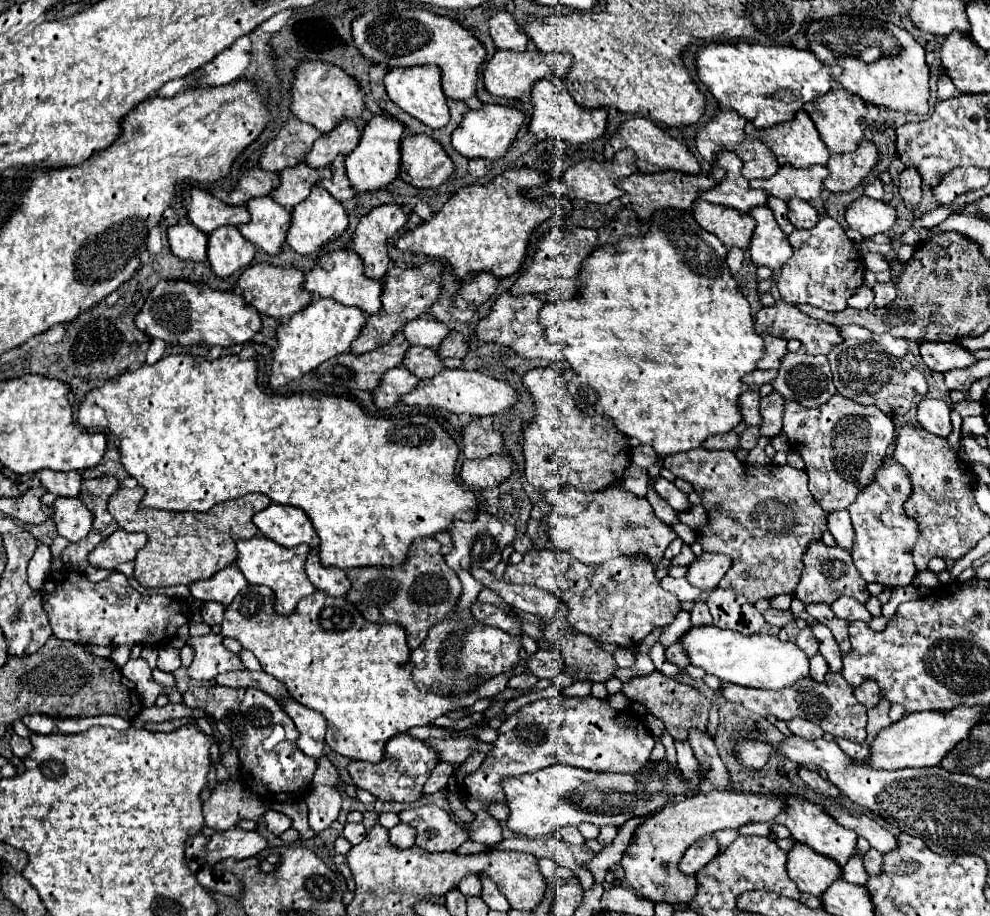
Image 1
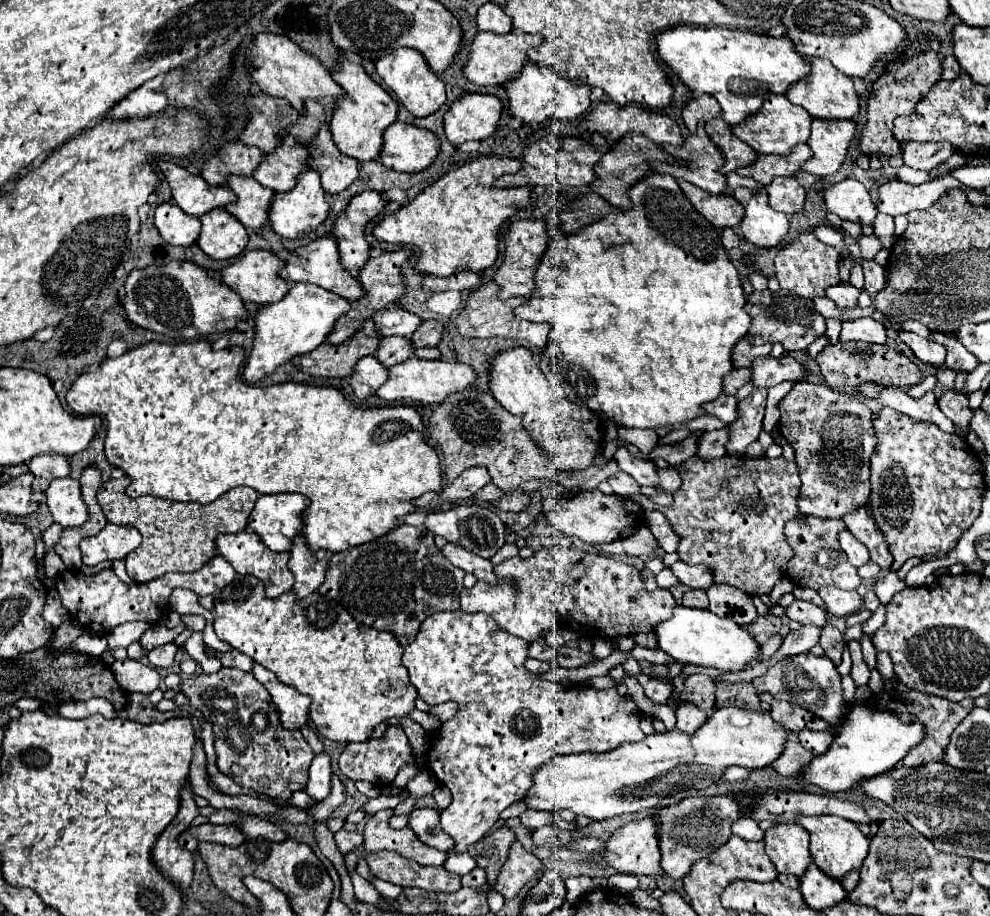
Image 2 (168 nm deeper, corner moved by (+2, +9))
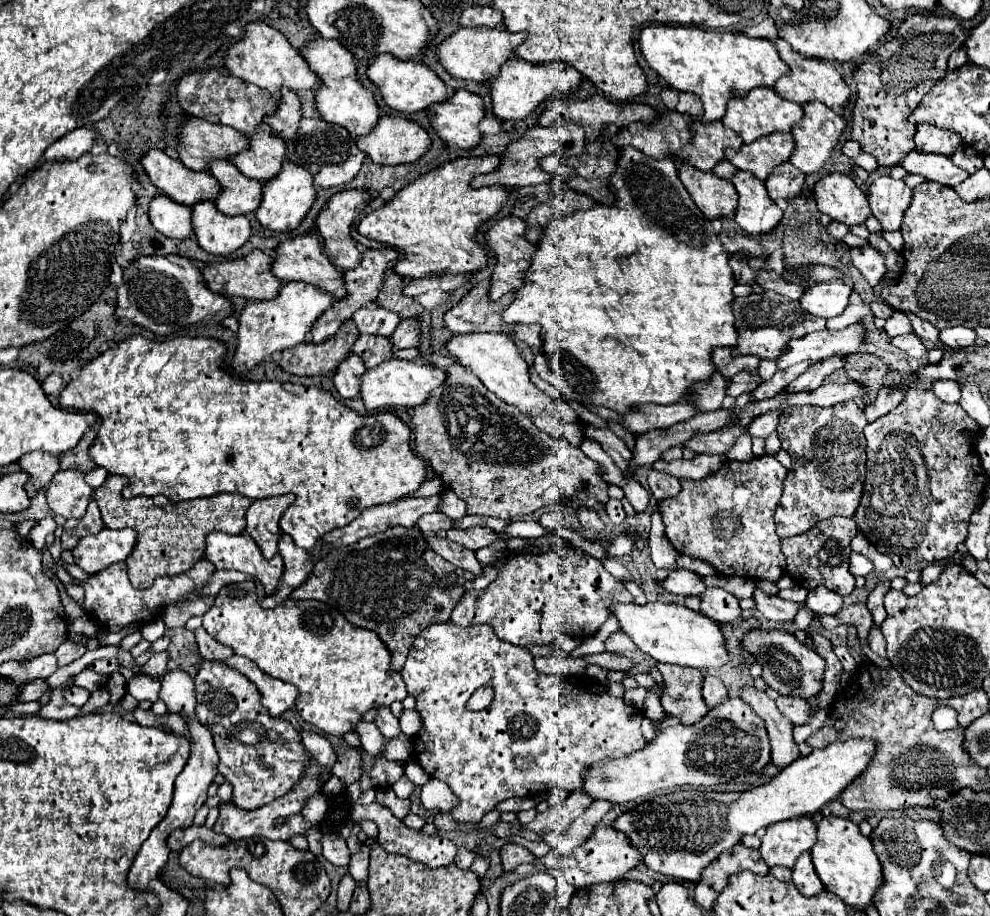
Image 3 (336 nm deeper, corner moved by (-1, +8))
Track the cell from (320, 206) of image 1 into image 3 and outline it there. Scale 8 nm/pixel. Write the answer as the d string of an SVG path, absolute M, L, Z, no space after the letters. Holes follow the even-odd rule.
M287 160L275 178L263 182L263 198L253 214L263 228L273 232L287 232L299 226L299 222L303 220L303 216L307 214L313 202L315 202L315 190L313 190L311 174L305 168Z

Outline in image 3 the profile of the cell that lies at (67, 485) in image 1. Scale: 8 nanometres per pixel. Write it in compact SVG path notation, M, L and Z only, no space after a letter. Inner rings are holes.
M33 452L33 454L25 454L25 458L21 458L21 462L17 462L21 466L23 472L29 474L29 484L25 484L25 490L29 496L35 496L33 490L41 490L45 488L51 478L55 476L55 472L59 470L59 458L45 454L45 452Z

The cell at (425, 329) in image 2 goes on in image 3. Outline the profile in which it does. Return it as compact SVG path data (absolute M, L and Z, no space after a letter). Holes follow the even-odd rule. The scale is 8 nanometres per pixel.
M409 318L409 320L401 320L397 330L391 334L391 344L395 348L413 348L419 346L419 322Z

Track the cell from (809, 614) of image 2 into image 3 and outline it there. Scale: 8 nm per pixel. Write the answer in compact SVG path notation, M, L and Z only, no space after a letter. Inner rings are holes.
M755 588L755 592L753 592L753 600L755 600L757 610L771 622L791 622L795 618L795 614L799 612L799 608L803 606L803 604L787 602L779 596L769 596L759 588Z

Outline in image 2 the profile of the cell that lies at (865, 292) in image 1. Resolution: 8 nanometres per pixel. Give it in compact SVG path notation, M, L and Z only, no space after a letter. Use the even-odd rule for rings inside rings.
M840 283L840 285L826 289L826 297L832 299L838 307L856 307L860 291L850 283Z

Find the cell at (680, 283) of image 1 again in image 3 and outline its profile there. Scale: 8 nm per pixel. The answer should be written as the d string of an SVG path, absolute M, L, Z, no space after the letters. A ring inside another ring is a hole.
M623 146L623 148L619 148L619 158L617 158L617 166L615 166L615 172L609 176L609 190L615 194L615 202L613 202L613 206L595 206L595 208L589 208L589 210L577 210L577 212L573 212L573 214L567 214L567 216L563 216L563 214L555 214L553 216L553 220L549 222L549 226L547 226L547 230L545 230L545 234L543 234L543 238L541 238L541 242L537 244L537 250L535 250L535 254L533 254L533 258L531 258L531 266L529 266L529 270L527 270L527 276L523 276L523 284L521 284L521 288L515 292L515 300L503 310L503 322L517 322L517 324L541 324L541 338L543 338L543 346L541 346L541 350L539 350L539 354L535 356L535 372L543 378L543 380L547 380L547 382L551 382L565 398L569 398L569 400L577 400L577 402L581 402L581 404L593 404L593 406L605 406L605 408L609 408L609 410L613 410L613 412L617 412L617 414L625 414L625 412L629 412L635 404L649 404L649 402L653 402L653 404L673 404L673 402L681 402L685 396L689 396L689 390L691 390L691 386L695 384L695 382L703 382L703 380L707 380L713 372L715 372L715 366L711 366L711 352L713 352L713 348L715 346L735 346L737 344L737 330L735 330L735 318L733 318L733 312L731 312L731 300L733 300L733 292L731 292L731 288L735 286L735 278L733 278L733 272L731 272L731 268L729 268L729 258L727 258L727 254L723 252L723 244L721 244L721 240L717 238L717 232L713 230L713 224L703 216L703 212L695 206L695 202L691 200L691 196L689 196L689 192L685 190L685 186L681 184L681 180L679 180L679 174L677 174L677 166L673 164L673 160L671 158L663 158L663 160L655 160L655 158L649 158L649 156L645 156L645 154L641 154L639 150L635 150L633 146Z

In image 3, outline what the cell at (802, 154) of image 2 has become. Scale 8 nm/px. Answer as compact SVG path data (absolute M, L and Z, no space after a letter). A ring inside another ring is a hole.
M769 134L757 142L743 144L739 150L727 150L725 158L739 170L749 170L765 180L777 164L789 160L793 148L795 142L791 134Z

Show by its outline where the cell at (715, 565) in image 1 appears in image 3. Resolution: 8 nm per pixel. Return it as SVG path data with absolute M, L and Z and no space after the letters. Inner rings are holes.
M677 570L671 572L663 580L663 590L669 594L683 594L683 596L699 596L705 590L705 584L701 582L699 574L691 570Z

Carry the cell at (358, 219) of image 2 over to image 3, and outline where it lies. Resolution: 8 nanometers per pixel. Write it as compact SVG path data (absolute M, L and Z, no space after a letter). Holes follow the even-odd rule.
M343 190L343 192L333 194L315 218L315 228L319 236L323 236L323 242L325 242L325 254L337 268L341 266L341 270L351 270L361 262L361 252L357 250L357 244L351 238L351 222L357 216L357 212L369 204L369 200L371 196L365 190Z

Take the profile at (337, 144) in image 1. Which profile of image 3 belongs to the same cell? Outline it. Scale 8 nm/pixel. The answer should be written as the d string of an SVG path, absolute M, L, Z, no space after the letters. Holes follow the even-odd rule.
M281 90L281 100L277 110L265 118L265 124L271 126L273 134L279 134L283 140L291 140L299 128L301 120L301 102L293 90Z

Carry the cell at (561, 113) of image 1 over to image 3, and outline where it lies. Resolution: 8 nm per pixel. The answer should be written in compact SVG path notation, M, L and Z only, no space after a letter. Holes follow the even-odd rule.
M509 58L501 70L499 76L491 80L489 92L491 92L491 106L493 114L499 120L521 120L531 110L535 110L541 102L551 98L555 92L569 94L581 84L581 74L567 66L565 62L547 62L547 64L531 64L521 58Z

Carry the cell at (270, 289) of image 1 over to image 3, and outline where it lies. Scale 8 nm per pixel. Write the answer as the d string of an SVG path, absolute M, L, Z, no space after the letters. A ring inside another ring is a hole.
M253 250L243 258L237 260L227 260L227 262L215 262L207 264L201 274L205 278L207 288L211 288L217 294L223 296L241 296L247 300L271 300L279 294L281 282L271 274L271 264L273 264L273 254L271 252L261 252Z

